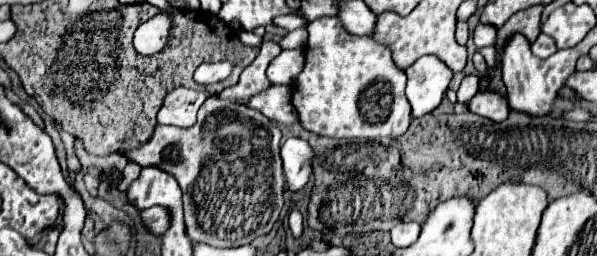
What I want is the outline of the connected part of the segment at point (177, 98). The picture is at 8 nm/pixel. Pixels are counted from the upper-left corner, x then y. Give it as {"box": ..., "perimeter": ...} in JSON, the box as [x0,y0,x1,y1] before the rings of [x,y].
{"box":[157,87,207,127],"perimeter":[[[179,87],[165,97],[165,103],[157,115],[159,125],[175,125],[175,127],[191,127],[197,121],[197,111],[201,103],[207,99],[207,93],[199,93],[193,89]]]}

